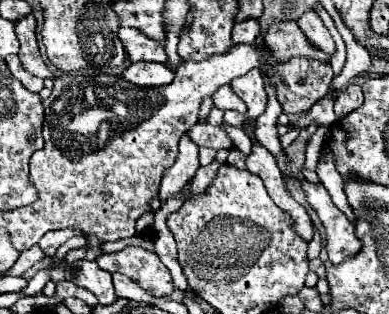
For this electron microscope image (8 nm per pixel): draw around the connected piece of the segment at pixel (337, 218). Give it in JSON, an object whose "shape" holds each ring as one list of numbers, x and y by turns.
{"shape":[[305,181,303,191,307,193,309,205,317,211,319,219,325,225,329,259,333,263,343,263,345,259,355,257,361,251,361,239,355,233,355,225,349,223,347,217,333,205,327,189]]}

